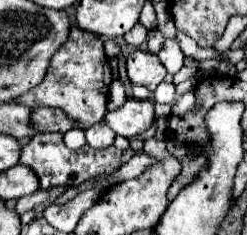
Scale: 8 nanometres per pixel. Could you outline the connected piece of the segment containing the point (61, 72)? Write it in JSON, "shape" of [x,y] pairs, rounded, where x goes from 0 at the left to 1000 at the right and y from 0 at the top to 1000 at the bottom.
{"shape":[[[287,123],[279,174],[247,191],[247,209],[215,234],[190,319],[174,353],[101,396],[77,438],[182,438],[190,455],[239,455],[271,481],[271,498],[304,498],[328,523],[328,549],[368,540],[377,523],[425,498],[433,396],[457,345],[457,311],[441,285],[441,251],[417,217],[409,157],[377,157],[368,140],[328,140],[320,123]]]}

